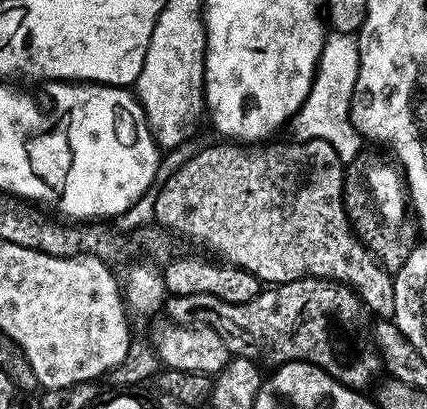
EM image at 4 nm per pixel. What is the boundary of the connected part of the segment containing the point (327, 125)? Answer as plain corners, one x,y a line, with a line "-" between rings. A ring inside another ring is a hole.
331,31
323,40
321,57
315,70
315,80
309,89
309,95
301,105
301,109
291,120
290,130
295,130
294,138
320,139
339,154
344,165
353,161
361,150
361,136
351,120
351,102
353,89
357,85
359,72
359,40
355,35
346,35
340,31

